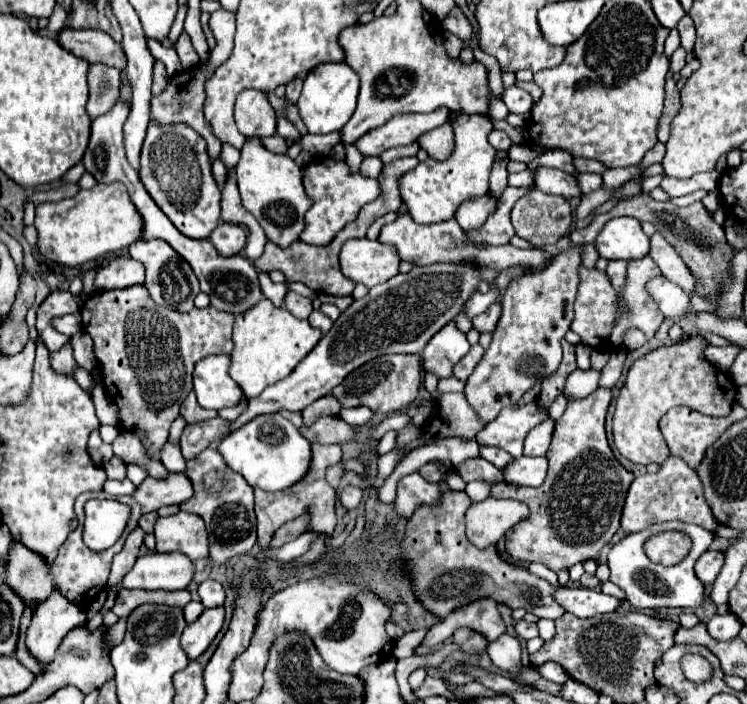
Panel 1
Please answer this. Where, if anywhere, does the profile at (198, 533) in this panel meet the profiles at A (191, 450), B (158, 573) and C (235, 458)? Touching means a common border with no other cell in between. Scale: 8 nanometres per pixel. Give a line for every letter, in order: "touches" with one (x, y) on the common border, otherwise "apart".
A: apart
B: touches (175, 551)
C: apart

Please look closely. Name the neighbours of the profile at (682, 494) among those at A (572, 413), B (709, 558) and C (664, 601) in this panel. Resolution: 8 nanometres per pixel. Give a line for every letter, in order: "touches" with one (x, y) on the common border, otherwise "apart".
A: touches (624, 502)
B: apart
C: touches (671, 520)

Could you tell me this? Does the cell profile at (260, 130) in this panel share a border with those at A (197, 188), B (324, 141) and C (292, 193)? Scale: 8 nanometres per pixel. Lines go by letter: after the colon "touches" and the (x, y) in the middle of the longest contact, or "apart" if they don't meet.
A: apart
B: apart
C: touches (253, 136)

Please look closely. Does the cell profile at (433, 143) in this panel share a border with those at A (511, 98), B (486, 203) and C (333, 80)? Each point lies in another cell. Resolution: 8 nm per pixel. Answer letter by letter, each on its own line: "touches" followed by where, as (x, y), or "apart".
A: apart
B: apart
C: apart

